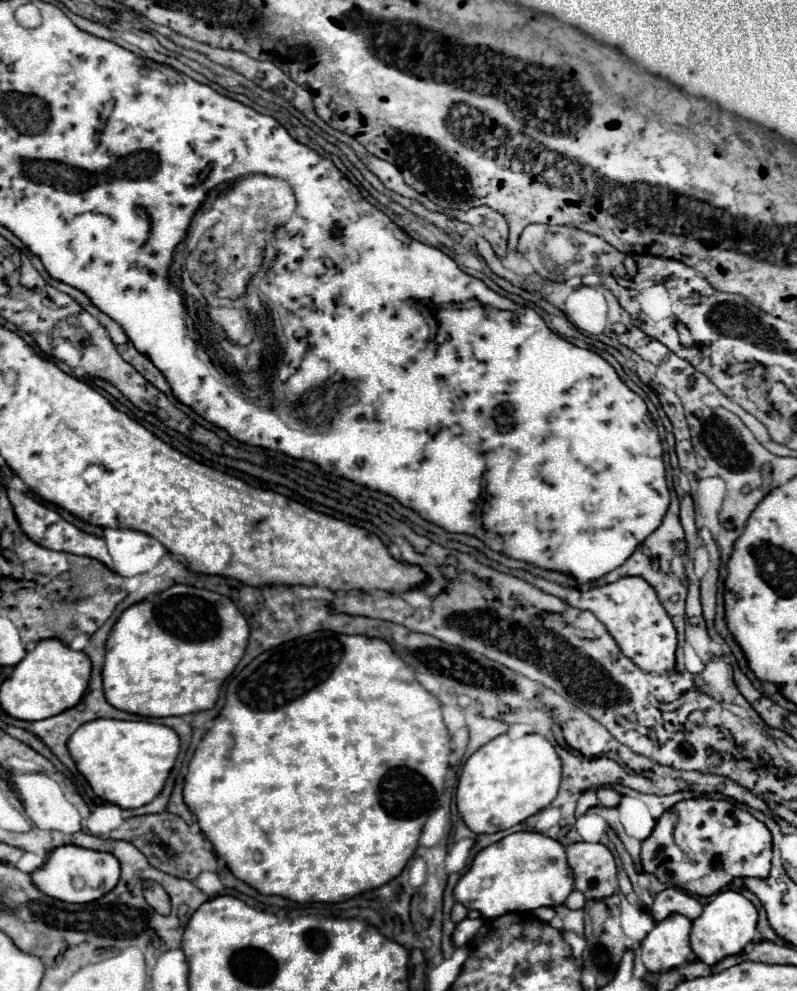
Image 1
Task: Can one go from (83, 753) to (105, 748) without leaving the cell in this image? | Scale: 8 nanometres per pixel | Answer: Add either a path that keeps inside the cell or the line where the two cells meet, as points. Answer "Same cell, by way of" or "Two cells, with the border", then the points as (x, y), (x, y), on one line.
Same cell, by way of (94, 752)

